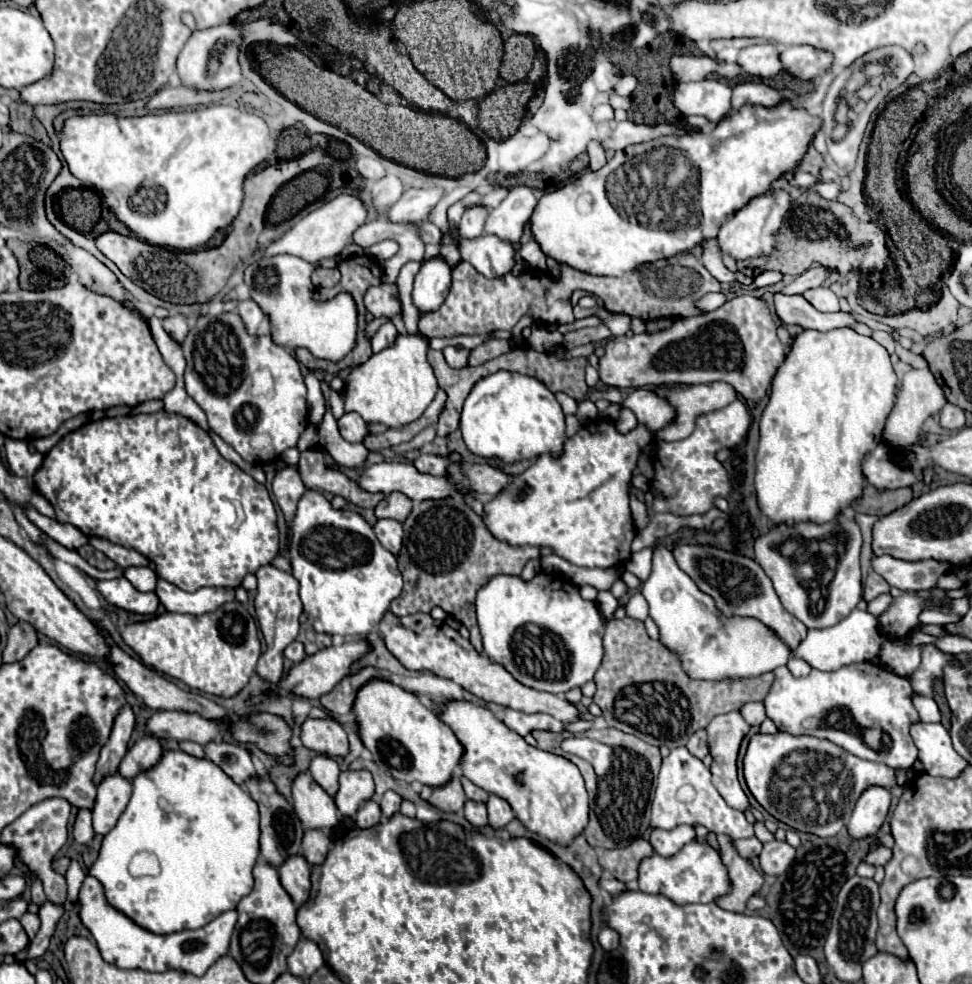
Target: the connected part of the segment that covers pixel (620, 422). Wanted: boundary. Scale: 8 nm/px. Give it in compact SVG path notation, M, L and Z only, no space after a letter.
M621 409L621 415L619 415L619 419L615 421L615 427L617 427L621 433L627 433L627 431L631 431L635 425L637 425L637 419L635 419L633 411L631 411L631 409Z

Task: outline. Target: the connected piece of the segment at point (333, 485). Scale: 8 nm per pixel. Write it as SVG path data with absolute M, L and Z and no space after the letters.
M311 447L311 449L303 451L299 457L299 463L297 463L297 469L299 469L299 475L307 489L321 489L321 491L327 491L333 495L341 495L347 501L351 501L363 509L365 507L373 509L383 499L383 493L365 493L357 485L355 479L349 479L339 469L327 467L323 451L319 447Z

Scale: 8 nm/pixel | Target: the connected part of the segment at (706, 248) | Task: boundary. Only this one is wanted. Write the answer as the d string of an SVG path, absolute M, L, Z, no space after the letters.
M709 237L709 241L703 241L701 243L701 249L703 249L703 255L701 255L701 261L703 265L709 269L709 273L719 279L721 283L733 283L735 279L743 285L751 285L753 279L741 279L741 273L731 273L725 265L723 265L723 253L721 249L717 249L717 239L715 237Z

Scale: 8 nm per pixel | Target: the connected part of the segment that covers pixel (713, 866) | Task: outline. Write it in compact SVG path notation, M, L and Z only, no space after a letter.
M691 841L681 849L681 853L677 853L677 857L661 857L659 853L645 857L645 861L639 865L637 885L643 893L665 895L677 905L713 903L717 897L729 893L729 871L725 869L717 849L705 841Z

